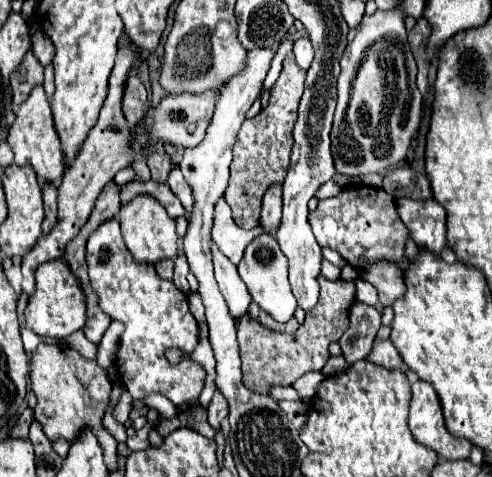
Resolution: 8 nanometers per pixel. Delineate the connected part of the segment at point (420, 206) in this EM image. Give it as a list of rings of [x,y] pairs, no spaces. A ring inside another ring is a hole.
[[[398,198],[396,206],[412,240],[422,248],[440,254],[446,246],[446,212],[442,204],[434,198]]]

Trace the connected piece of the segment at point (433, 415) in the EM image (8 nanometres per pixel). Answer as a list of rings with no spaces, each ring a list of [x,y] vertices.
[[[418,380],[412,384],[412,402],[410,402],[410,430],[414,438],[432,448],[438,456],[458,460],[468,458],[472,444],[466,438],[456,438],[446,430],[440,398],[434,388]]]

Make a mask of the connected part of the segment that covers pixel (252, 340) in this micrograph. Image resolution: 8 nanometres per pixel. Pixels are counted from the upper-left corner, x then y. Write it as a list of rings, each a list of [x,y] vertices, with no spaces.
[[[318,276],[320,282],[320,300],[318,304],[306,312],[306,320],[294,334],[278,334],[262,324],[258,320],[252,320],[250,314],[246,314],[238,324],[238,344],[242,354],[242,372],[244,372],[244,384],[250,386],[254,392],[268,394],[268,388],[274,384],[290,386],[296,378],[310,370],[322,370],[326,360],[330,358],[328,346],[332,340],[338,340],[346,328],[348,328],[348,314],[350,306],[356,302],[356,286],[354,282],[346,280],[326,280],[324,276]]]

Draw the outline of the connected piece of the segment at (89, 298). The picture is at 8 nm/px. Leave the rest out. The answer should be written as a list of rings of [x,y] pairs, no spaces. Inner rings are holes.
[[[86,288],[86,306],[88,306],[88,320],[86,320],[86,324],[84,324],[84,334],[86,334],[86,338],[90,340],[90,342],[94,342],[94,344],[98,344],[100,342],[100,338],[104,336],[104,332],[108,330],[108,326],[110,326],[110,316],[108,314],[104,314],[102,310],[100,310],[100,306],[98,306],[98,296],[94,294],[94,290],[92,288]]]

